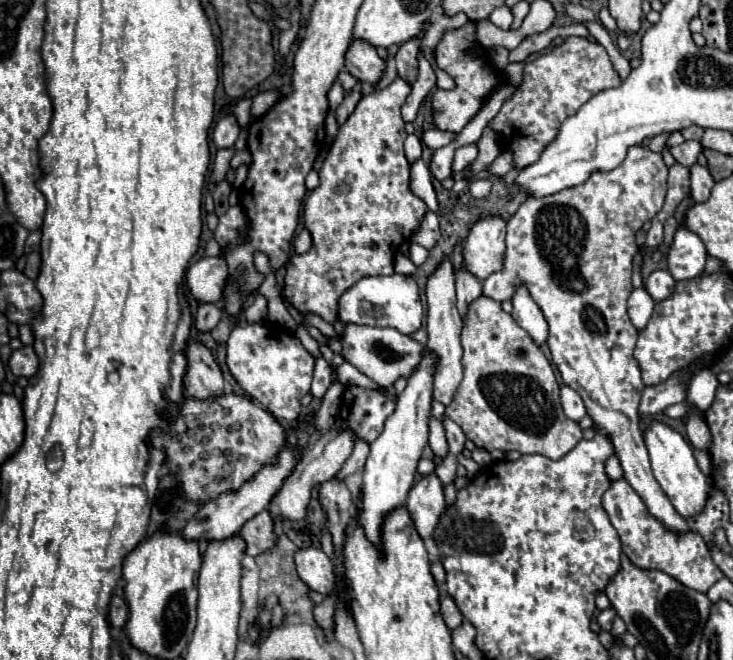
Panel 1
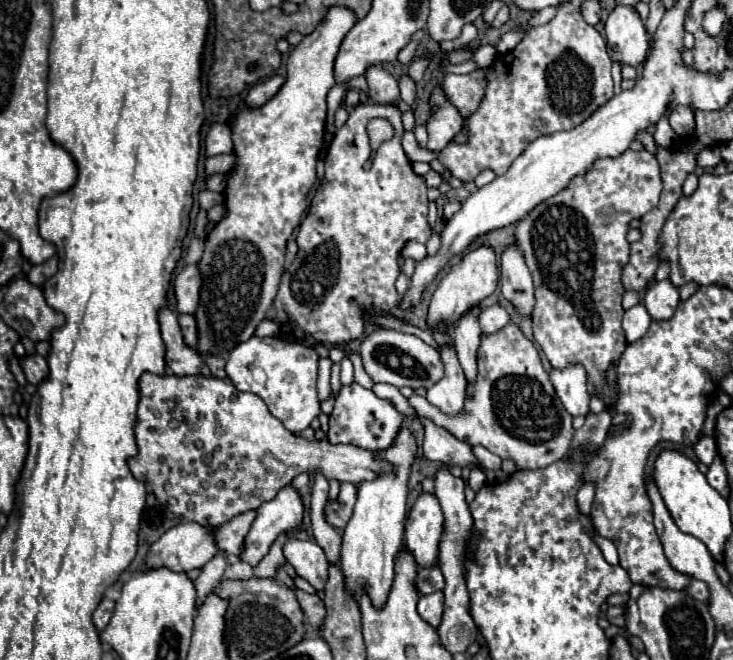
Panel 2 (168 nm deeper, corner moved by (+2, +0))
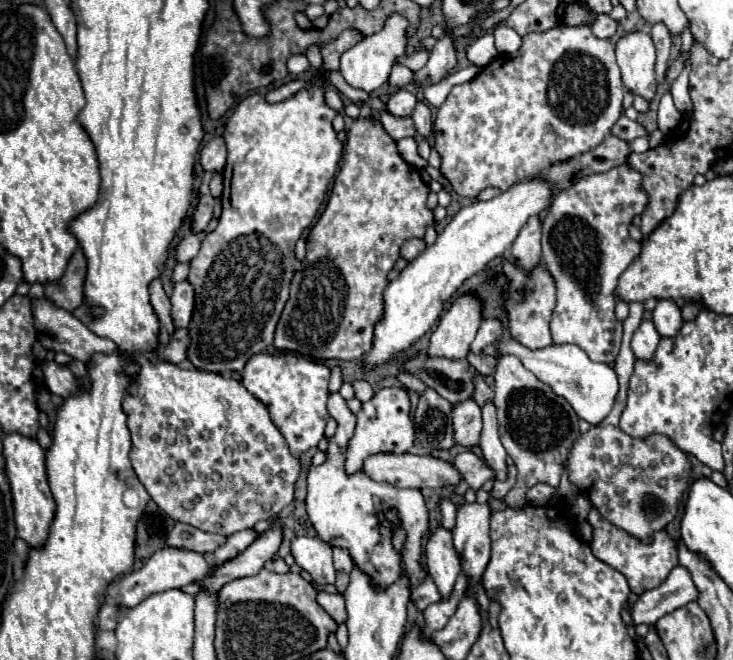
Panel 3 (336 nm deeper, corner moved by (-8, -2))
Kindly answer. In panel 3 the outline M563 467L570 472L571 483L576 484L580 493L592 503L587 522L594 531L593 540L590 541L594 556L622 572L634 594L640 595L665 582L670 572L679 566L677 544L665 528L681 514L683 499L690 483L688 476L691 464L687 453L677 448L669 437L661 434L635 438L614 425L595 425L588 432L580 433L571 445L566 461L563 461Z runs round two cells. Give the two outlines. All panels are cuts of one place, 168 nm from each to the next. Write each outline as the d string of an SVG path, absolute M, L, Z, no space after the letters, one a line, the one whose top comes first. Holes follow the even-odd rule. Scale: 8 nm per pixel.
M595 425L571 445L563 467L570 472L570 481L578 486L581 494L598 508L599 515L631 536L649 541L653 532L661 531L681 514L682 503L689 485L691 464L687 453L677 448L669 437L652 434L647 438L635 438L614 425Z
M591 508L587 518L594 531L593 540L590 541L592 553L602 560L602 563L610 564L611 567L622 572L628 579L632 593L640 595L646 590L657 588L665 582L670 572L679 566L677 544L665 529L653 532L649 541L644 541L622 531L622 528L615 527L608 519L603 519L599 515L598 508Z

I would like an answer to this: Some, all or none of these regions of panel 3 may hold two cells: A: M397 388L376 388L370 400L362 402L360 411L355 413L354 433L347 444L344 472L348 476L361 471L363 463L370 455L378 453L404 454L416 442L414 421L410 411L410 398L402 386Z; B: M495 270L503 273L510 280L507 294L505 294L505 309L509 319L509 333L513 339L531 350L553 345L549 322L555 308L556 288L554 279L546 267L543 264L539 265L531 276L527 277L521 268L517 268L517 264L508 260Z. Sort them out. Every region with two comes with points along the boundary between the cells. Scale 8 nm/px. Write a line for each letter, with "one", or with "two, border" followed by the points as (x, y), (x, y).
A: one
B: one

